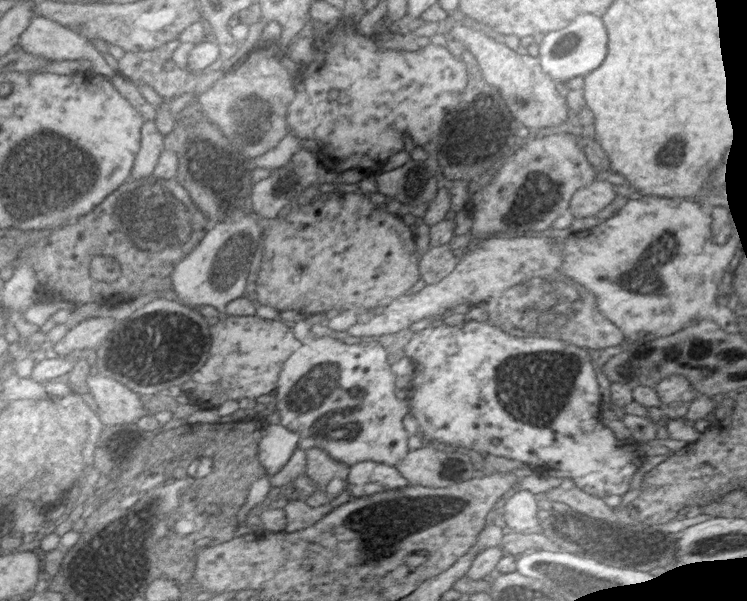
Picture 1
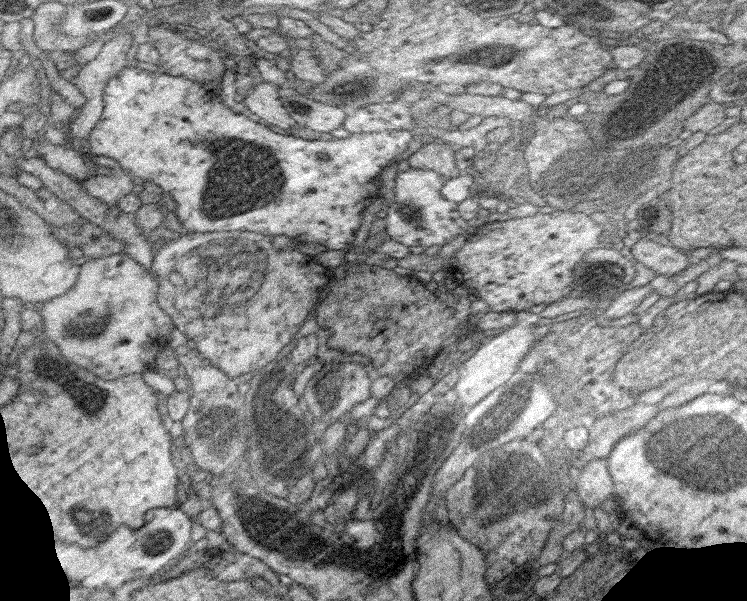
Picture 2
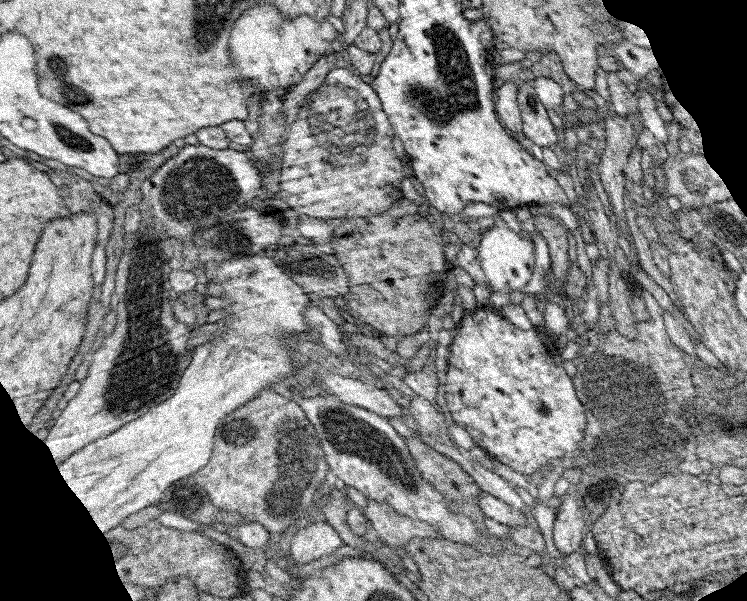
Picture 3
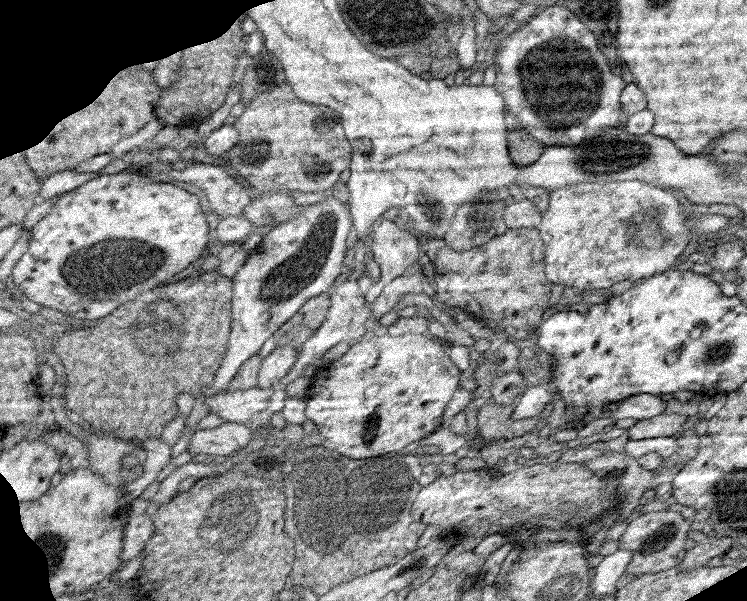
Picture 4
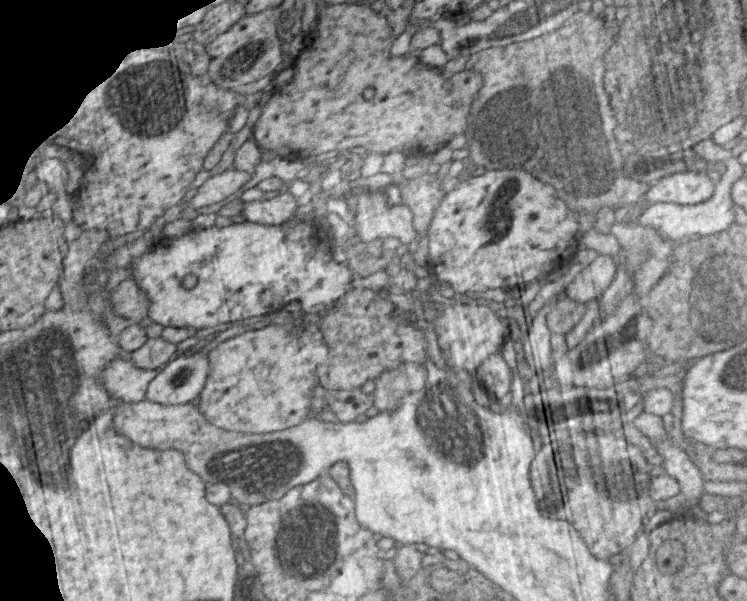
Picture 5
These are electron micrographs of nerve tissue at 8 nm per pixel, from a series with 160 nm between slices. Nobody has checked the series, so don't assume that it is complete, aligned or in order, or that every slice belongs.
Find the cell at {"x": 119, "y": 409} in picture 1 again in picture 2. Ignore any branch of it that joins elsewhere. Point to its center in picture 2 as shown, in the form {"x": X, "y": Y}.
{"x": 666, "y": 260}

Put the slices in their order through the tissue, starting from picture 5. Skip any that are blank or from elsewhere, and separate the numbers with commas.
5, 4, 3, 2, 1

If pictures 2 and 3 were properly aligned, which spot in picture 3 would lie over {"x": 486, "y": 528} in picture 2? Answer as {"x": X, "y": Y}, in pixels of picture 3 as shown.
{"x": 235, "y": 440}

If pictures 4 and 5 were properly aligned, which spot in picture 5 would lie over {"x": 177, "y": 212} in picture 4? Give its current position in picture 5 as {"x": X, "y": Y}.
{"x": 702, "y": 418}

